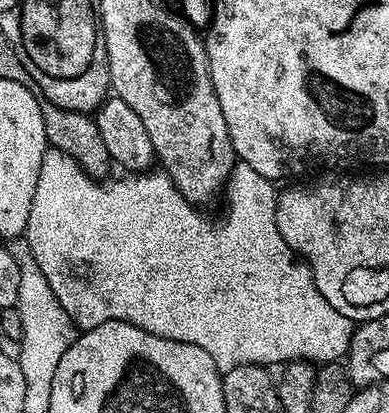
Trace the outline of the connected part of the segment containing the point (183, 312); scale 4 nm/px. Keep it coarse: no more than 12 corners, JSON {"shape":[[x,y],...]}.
{"shape":[[47,149],[25,247],[79,331],[218,373],[338,362],[356,326],[238,162],[213,222],[164,172]]}

